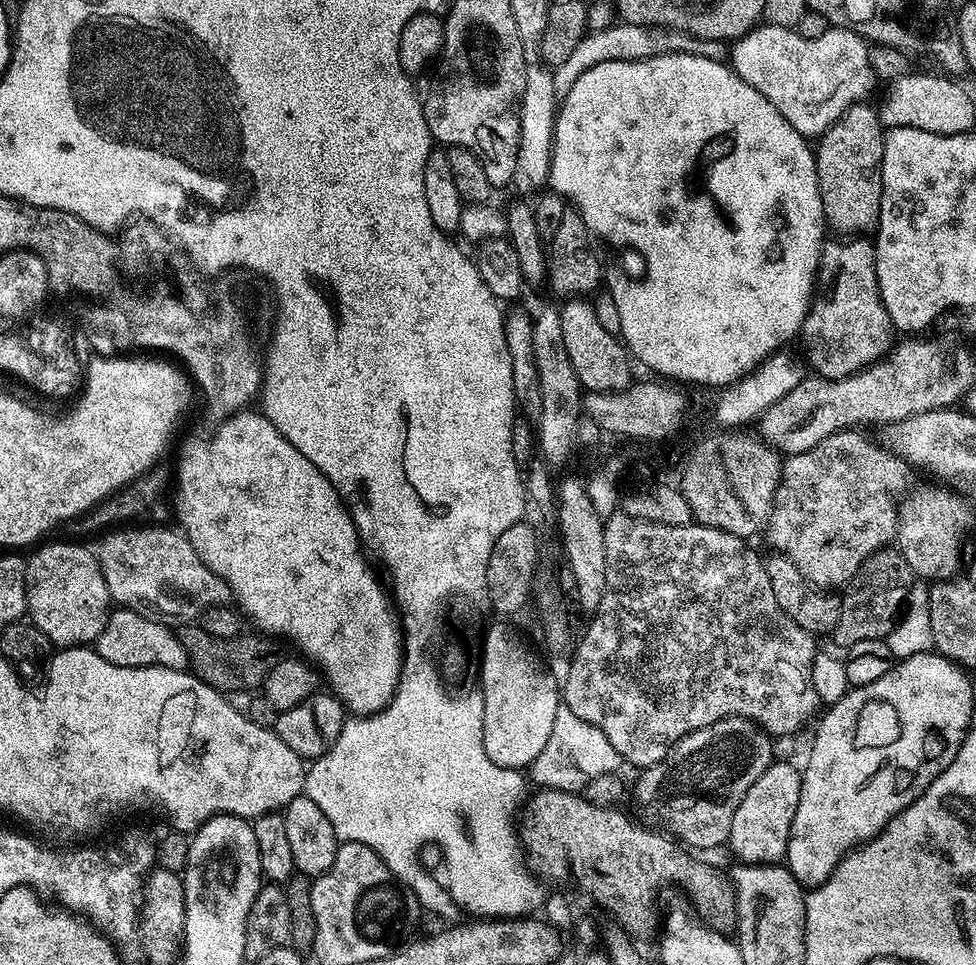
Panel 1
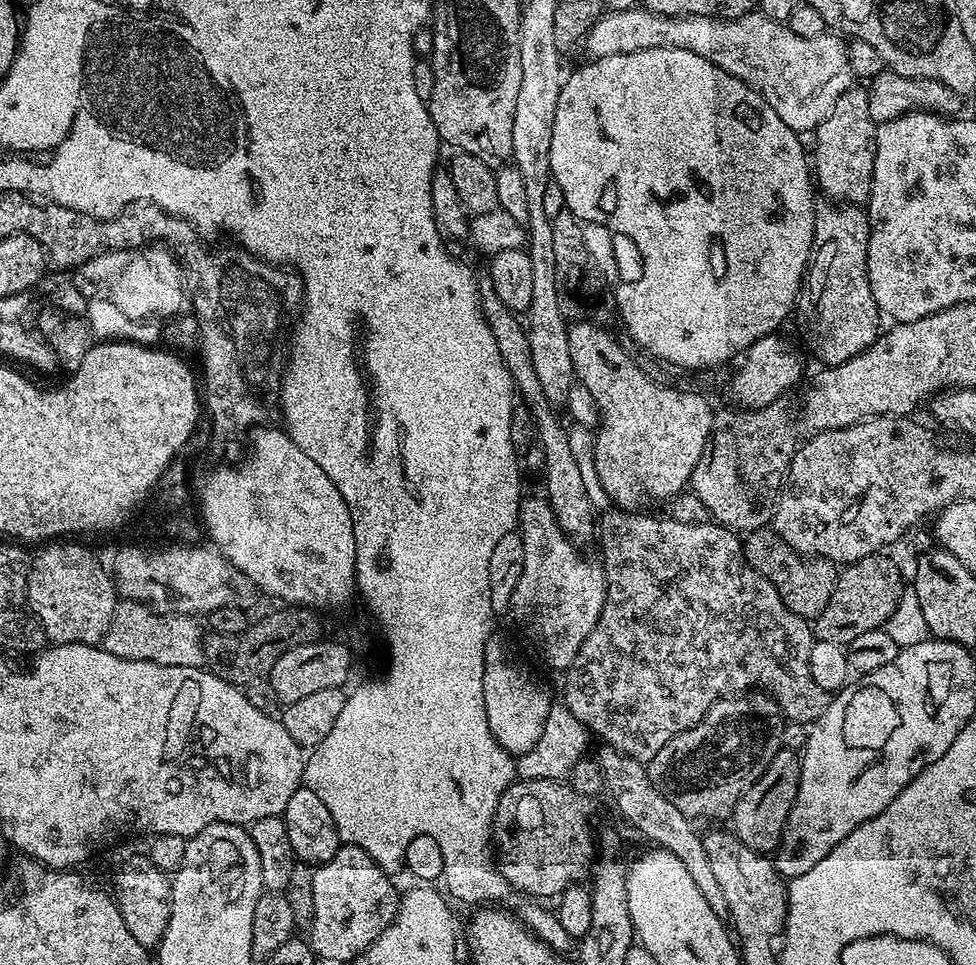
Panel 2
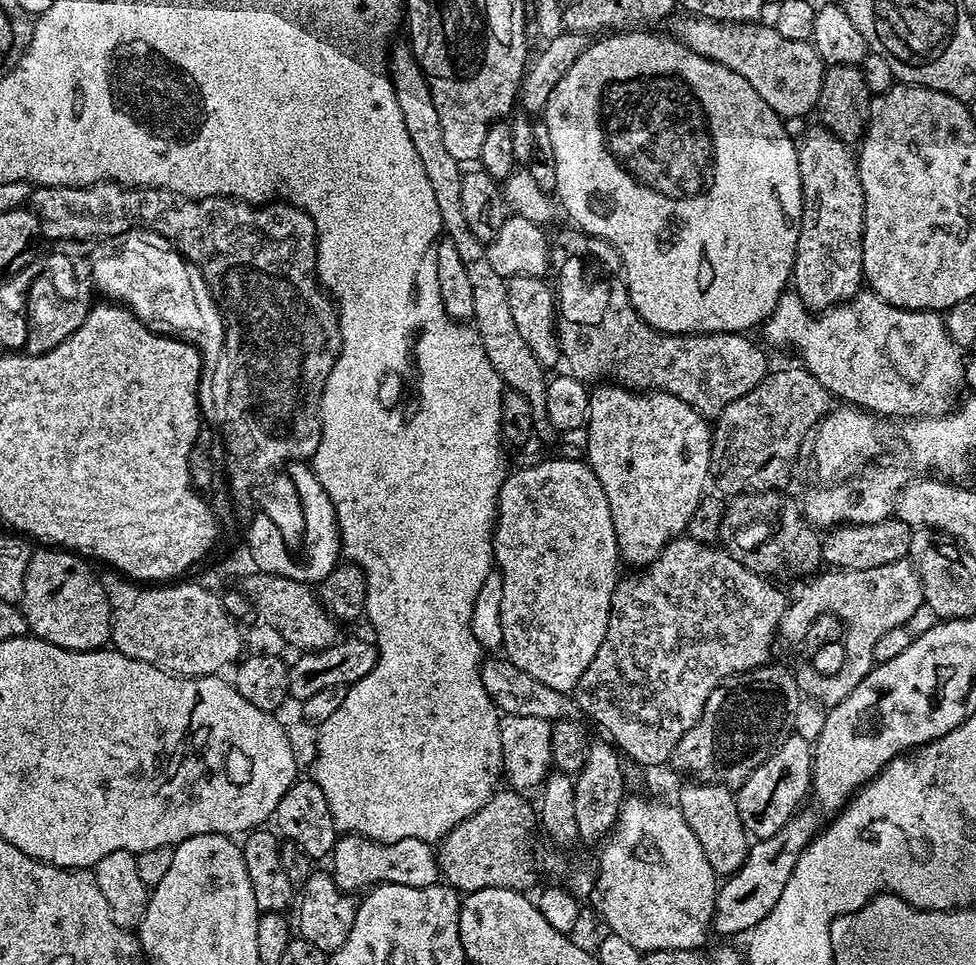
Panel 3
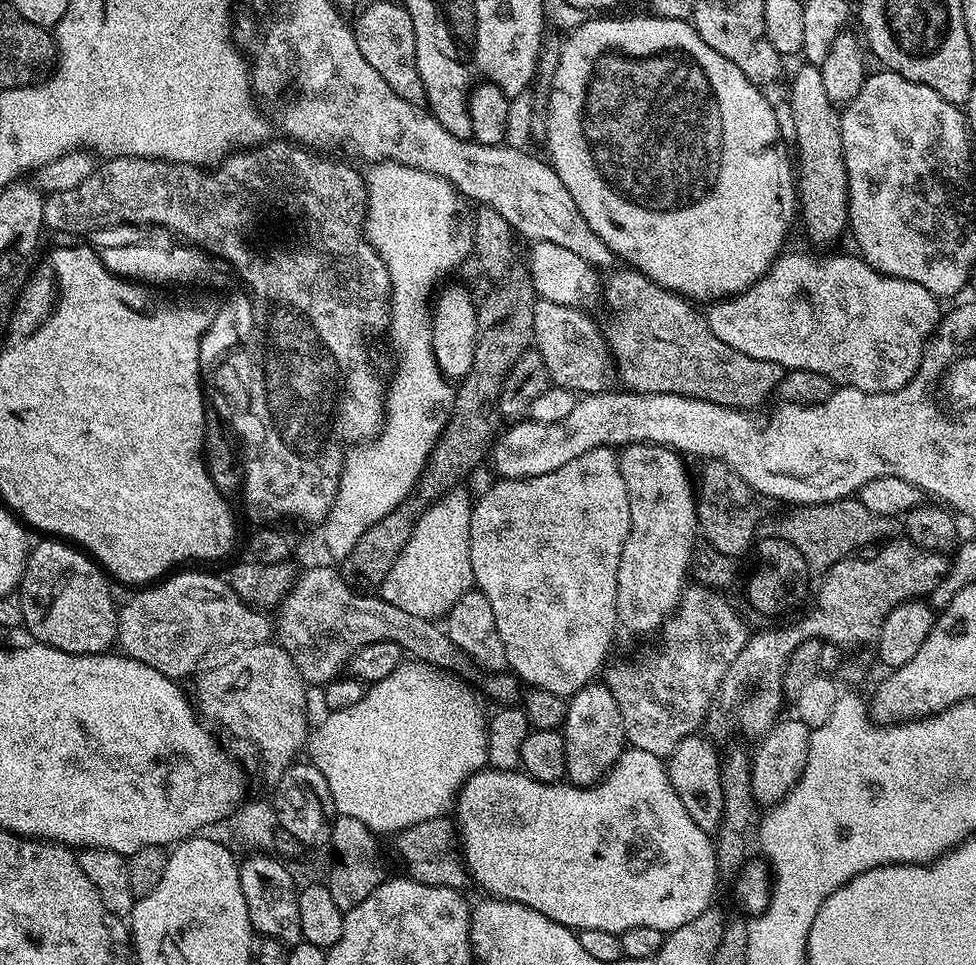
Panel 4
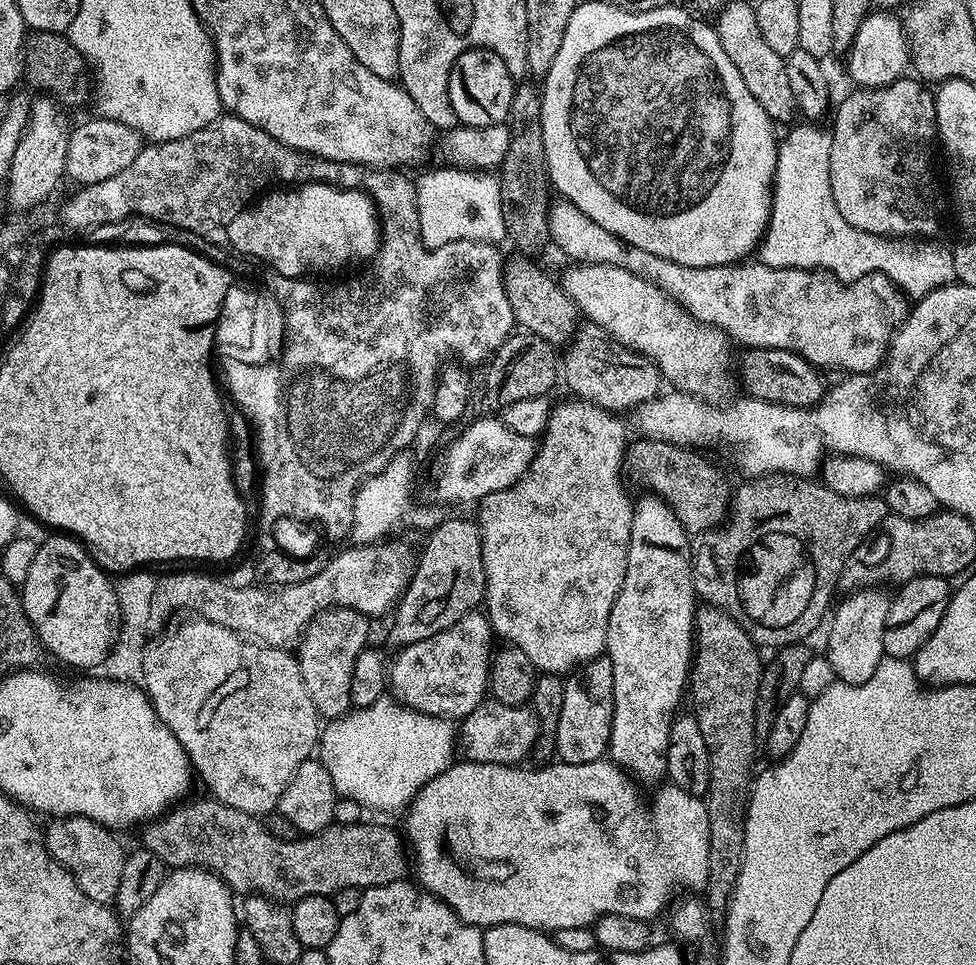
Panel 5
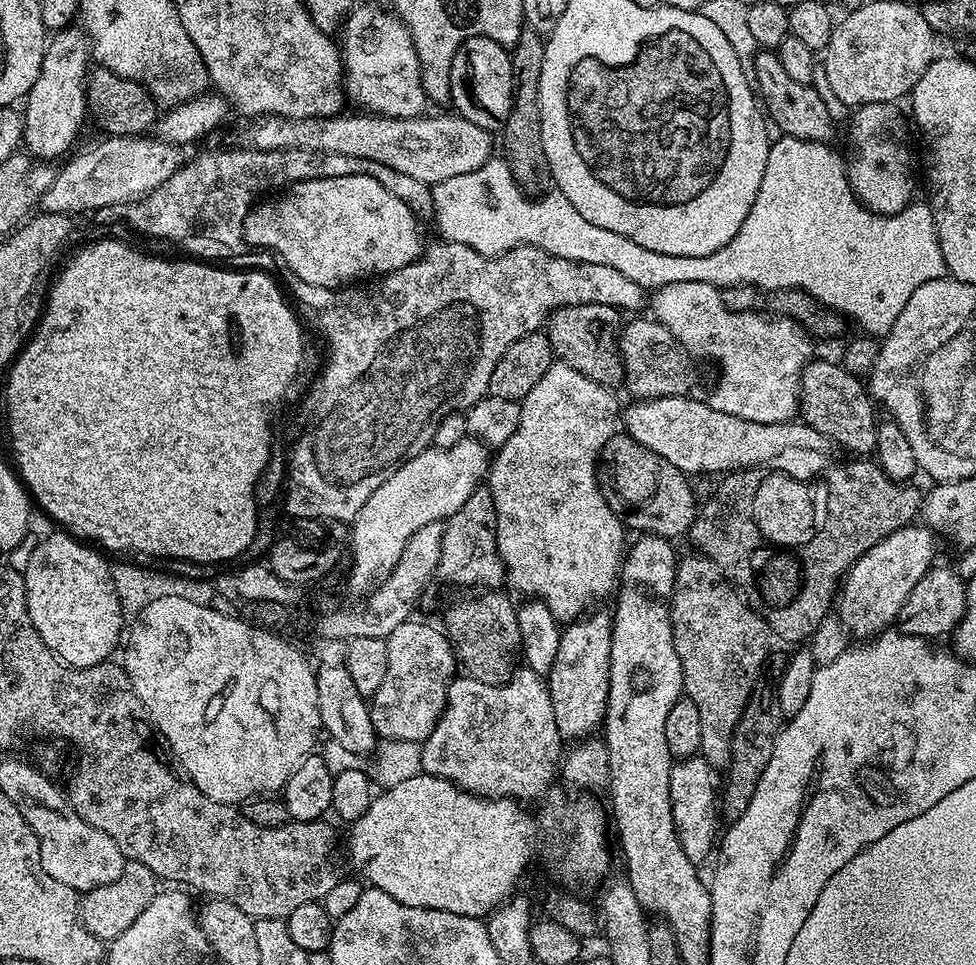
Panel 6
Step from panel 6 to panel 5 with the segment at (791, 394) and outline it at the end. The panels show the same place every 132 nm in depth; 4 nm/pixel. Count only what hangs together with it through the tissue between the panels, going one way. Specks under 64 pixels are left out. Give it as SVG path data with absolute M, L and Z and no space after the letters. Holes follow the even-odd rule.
M579 262L568 267L572 268L564 272L564 280L562 279L564 293L573 300L581 317L587 323L597 324L619 347L640 352L648 360L654 361L661 377L667 383L669 380L672 383L669 385L677 392L685 392L700 400L707 400L710 404L720 404L733 395L731 392L738 388L734 364L732 368L734 341L722 329L715 328L712 324L698 322L677 300L670 298L666 290L638 278L638 274L630 274L630 270L609 264Z

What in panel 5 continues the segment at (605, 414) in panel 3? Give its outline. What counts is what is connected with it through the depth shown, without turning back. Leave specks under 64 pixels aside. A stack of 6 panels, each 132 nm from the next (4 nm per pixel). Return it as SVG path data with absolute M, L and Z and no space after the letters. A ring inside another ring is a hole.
M655 494L647 495L640 501L637 499L632 510L626 578L614 602L614 610L610 610L610 622L606 630L606 655L612 663L616 679L607 755L637 785L656 786L665 779L668 770L670 726L678 712L676 707L680 704L680 695L683 692L685 695L690 680L698 597L692 585L690 534L682 522L678 522L665 500Z

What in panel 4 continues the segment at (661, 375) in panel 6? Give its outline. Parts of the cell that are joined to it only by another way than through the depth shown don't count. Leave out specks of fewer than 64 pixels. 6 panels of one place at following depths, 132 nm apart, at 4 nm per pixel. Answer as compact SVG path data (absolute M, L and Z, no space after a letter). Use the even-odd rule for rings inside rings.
M537 299L533 306L532 339L548 371L549 381L555 387L577 394L603 392L609 387L610 353L601 329L591 320L587 311L562 306L558 302Z

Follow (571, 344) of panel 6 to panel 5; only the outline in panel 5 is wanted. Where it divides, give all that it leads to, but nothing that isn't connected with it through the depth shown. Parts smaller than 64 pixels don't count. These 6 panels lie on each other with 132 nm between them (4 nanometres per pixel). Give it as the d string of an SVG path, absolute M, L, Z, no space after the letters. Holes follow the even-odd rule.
M516 256L516 259L509 259L504 265L504 289L510 298L510 310L514 310L516 324L523 331L532 332L554 346L567 345L581 323L580 311L564 293L563 287L557 281L555 284L531 262L531 259Z

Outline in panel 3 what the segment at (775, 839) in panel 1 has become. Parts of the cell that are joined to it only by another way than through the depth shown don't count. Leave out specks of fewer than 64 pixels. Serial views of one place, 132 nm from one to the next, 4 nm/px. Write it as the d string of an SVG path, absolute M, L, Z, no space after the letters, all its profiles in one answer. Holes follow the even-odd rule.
M795 734L788 736L742 787L735 789L734 795L738 814L742 818L742 826L748 831L749 837L765 840L776 836L786 822L797 815L800 803L809 799L812 787L812 754L813 741Z

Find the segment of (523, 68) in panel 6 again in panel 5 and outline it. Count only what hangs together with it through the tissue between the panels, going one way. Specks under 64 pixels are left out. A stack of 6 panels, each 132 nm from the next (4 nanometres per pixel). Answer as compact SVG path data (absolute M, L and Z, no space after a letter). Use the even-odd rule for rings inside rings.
M521 83L515 94L512 96L511 100L511 110L508 112L508 125L511 130L510 136L510 147L506 152L506 158L503 159L502 164L498 169L498 179L500 182L500 197L502 198L502 208L503 208L503 222L505 235L509 238L509 241L512 240L515 246L519 249L519 253L522 253L526 256L535 256L534 254L538 253L545 245L548 246L550 242L549 234L549 222L548 222L548 209L551 207L551 199L548 200L548 192L550 193L550 181L547 173L547 164L545 162L545 143L542 140L542 124L541 124L541 100L539 91L533 89L530 85Z

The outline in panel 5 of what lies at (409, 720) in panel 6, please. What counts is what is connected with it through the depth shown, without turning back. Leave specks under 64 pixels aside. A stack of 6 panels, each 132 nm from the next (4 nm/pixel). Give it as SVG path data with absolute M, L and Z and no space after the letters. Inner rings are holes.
M474 611L441 634L399 649L389 667L389 687L393 699L404 707L428 716L461 720L483 703L489 691L488 680L494 633L485 613Z

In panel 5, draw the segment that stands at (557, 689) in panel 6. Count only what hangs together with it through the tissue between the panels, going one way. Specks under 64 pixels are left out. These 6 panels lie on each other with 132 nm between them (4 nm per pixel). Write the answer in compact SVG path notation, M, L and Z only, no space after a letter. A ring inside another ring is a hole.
M607 655L588 660L567 673L564 680L562 714L554 735L555 755L566 764L581 764L605 759L614 710L614 670Z

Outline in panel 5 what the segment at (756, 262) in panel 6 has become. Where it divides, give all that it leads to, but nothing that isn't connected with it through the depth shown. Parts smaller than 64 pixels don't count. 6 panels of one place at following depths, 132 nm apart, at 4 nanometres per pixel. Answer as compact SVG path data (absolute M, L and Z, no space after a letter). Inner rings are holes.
M816 122L797 123L790 128L786 140L778 144L776 177L772 180L772 213L768 219L768 229L758 245L759 263L771 268L810 268L830 272L845 282L881 272L900 287L905 297L913 301L920 300L942 286L957 283L951 247L943 248L935 244L932 238L875 236L866 230L858 230L858 226L850 226L850 222L838 214L838 206L834 206L834 194L830 190L832 133L827 127L820 126ZM444 166L428 172L425 176L416 176L416 201L420 215L420 237L427 248L446 246L459 240L481 240L487 244L496 244L505 239L500 182L495 175L487 171L465 170L463 167Z

